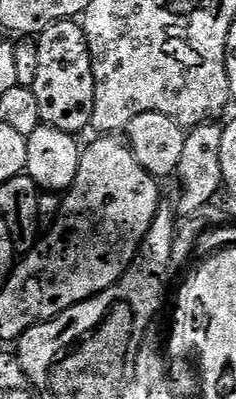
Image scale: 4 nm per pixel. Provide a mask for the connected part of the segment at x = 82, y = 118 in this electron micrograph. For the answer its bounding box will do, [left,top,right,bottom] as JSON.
[30,20,96,134]

